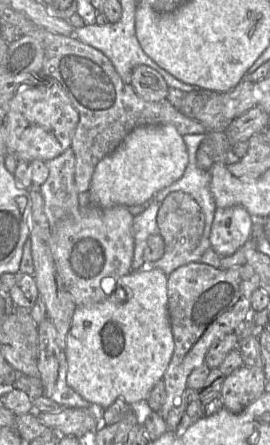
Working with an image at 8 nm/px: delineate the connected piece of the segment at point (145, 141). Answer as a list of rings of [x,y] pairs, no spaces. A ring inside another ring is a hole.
[[[171,124],[143,125],[130,131],[119,146],[98,162],[89,188],[90,205],[110,208],[140,205],[178,181],[188,163],[183,136]]]

